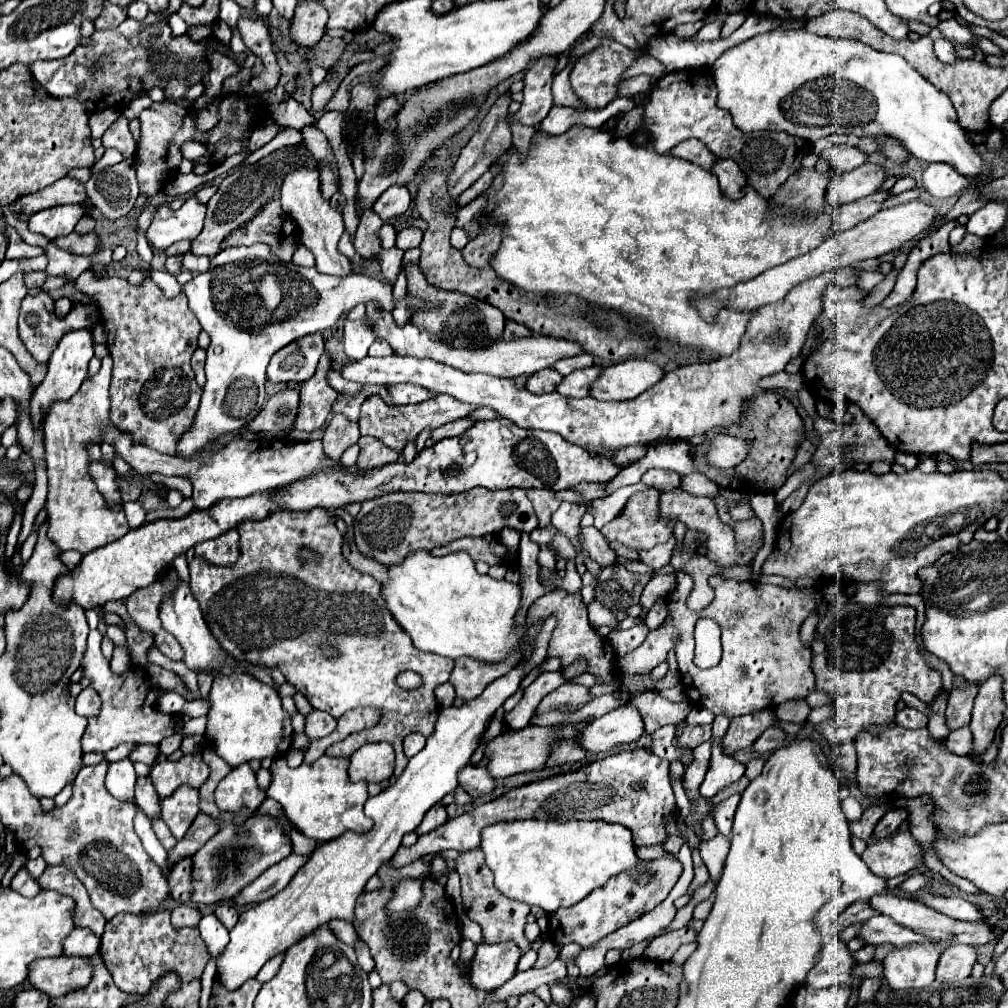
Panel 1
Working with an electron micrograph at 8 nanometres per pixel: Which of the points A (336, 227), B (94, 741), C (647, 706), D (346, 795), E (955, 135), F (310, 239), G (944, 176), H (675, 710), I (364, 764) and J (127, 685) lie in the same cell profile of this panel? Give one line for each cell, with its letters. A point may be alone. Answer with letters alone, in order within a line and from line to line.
A F
B J
C H
D
E
G
I

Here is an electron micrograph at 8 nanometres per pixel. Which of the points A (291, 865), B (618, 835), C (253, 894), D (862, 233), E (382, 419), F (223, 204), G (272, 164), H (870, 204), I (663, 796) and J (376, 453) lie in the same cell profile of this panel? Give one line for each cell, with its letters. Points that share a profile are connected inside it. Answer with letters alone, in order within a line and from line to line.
A C
B
D
E
F G
H
I
J

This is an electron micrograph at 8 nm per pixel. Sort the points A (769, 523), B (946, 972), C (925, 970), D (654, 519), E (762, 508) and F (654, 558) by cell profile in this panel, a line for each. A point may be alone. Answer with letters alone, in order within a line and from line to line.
A E
B
C
D
F

